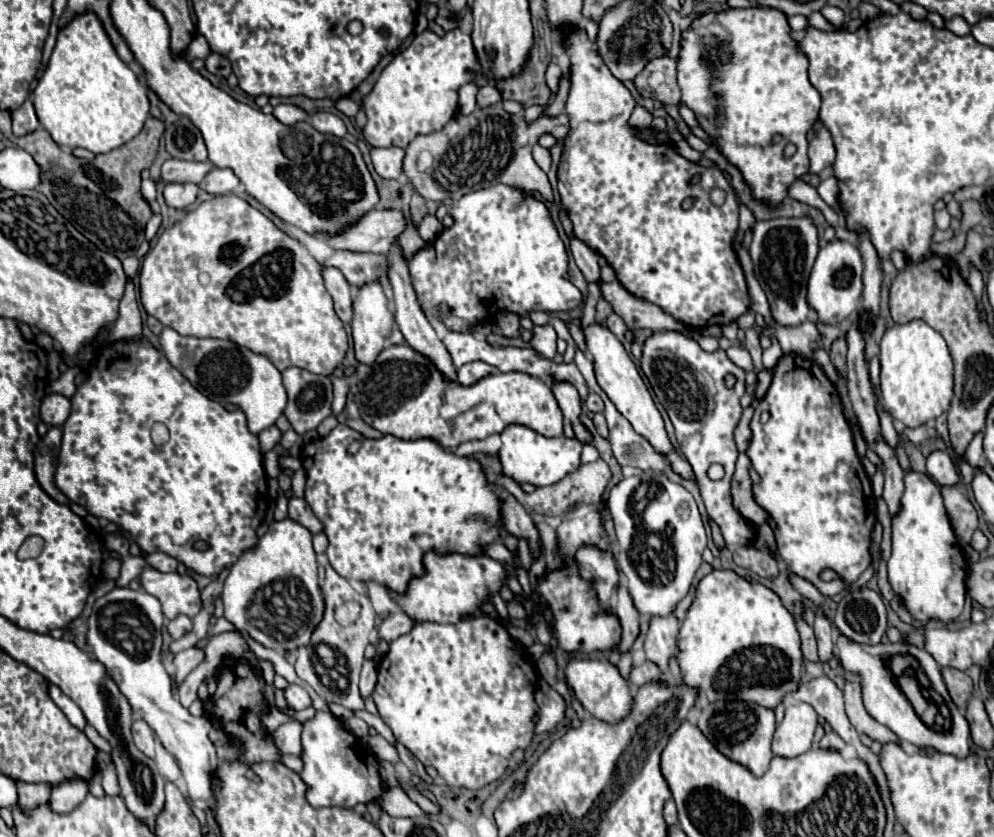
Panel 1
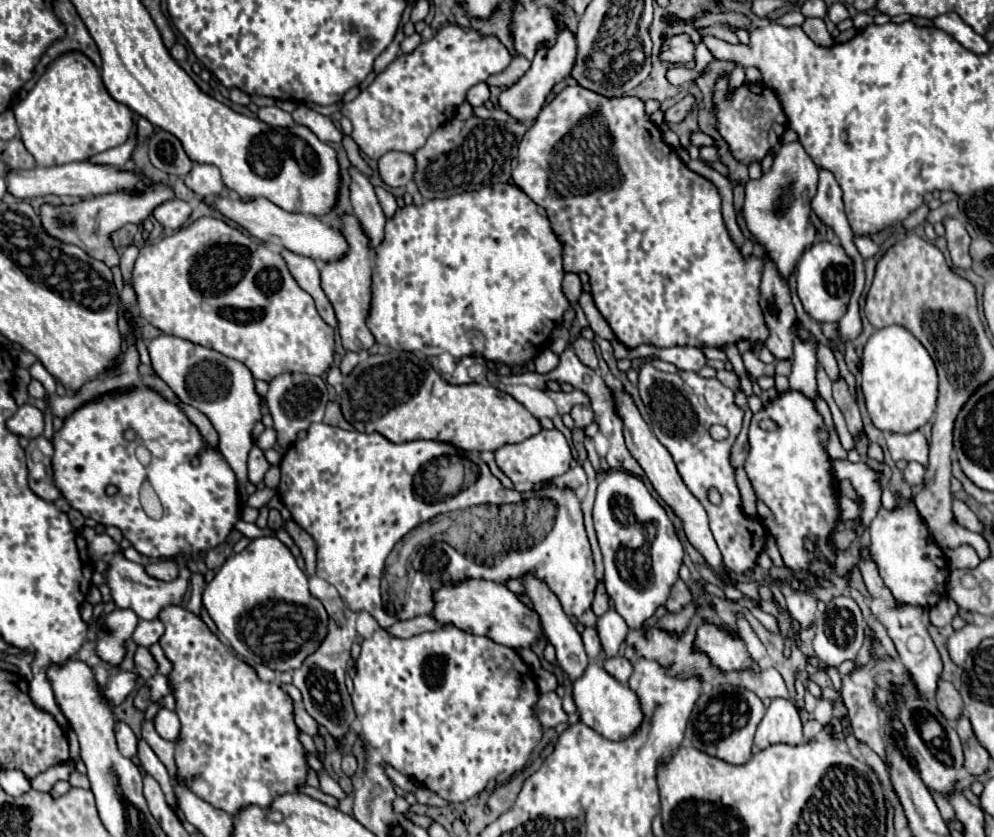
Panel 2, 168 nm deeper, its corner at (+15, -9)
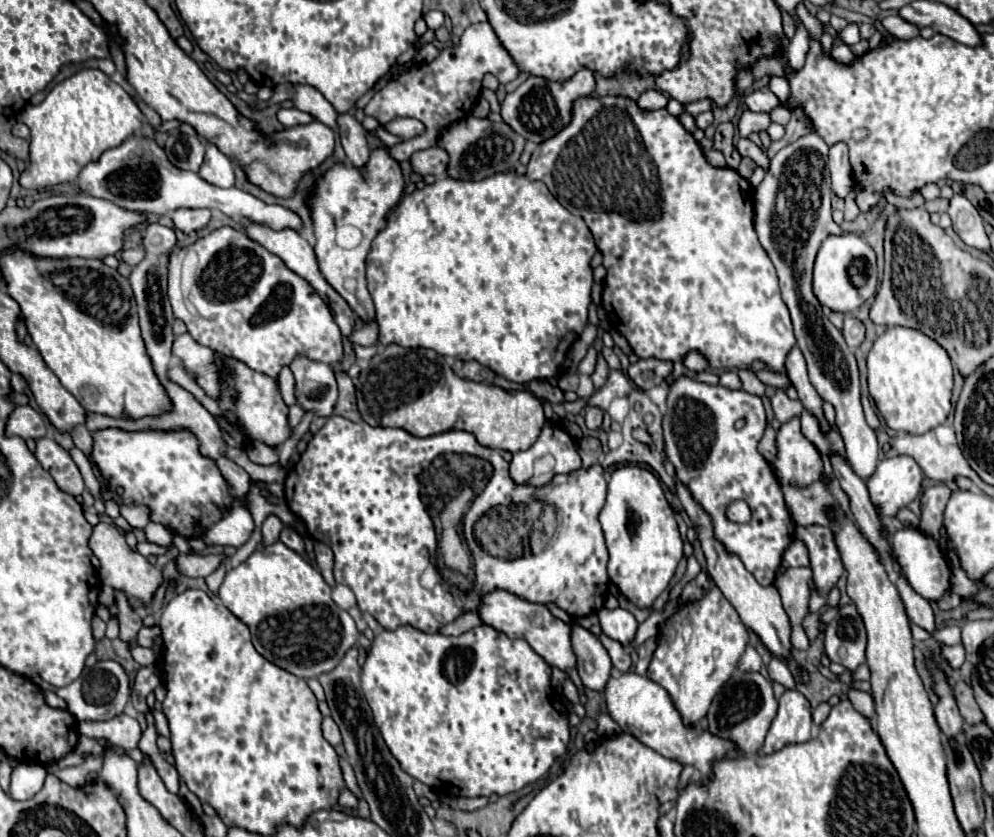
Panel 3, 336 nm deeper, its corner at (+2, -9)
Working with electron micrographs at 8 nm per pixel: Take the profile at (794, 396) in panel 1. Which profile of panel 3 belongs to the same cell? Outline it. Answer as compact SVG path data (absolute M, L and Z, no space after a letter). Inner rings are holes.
M799 417L783 423L777 431L777 455L771 461L781 485L807 487L823 475L823 461L817 447L801 433Z

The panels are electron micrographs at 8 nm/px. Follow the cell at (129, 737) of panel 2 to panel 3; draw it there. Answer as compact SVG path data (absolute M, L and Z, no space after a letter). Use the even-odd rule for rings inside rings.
M125 713L117 715L109 721L81 721L79 733L93 737L93 739L107 739L125 751L137 749L137 745L141 741L139 721Z

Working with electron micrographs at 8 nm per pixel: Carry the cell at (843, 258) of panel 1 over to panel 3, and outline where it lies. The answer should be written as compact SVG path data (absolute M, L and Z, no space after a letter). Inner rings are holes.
M831 235L821 243L821 249L813 267L813 293L819 303L831 311L853 313L863 301L867 301L875 293L877 285L877 265L875 251L871 245L855 235Z

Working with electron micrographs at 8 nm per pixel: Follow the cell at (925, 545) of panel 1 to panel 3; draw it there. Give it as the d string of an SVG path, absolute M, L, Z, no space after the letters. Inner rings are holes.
M903 527L895 531L895 535L891 535L891 547L899 561L903 577L907 579L907 583L915 593L919 593L929 601L939 601L949 591L951 567L949 567L949 561L945 561L945 553L941 553L941 547L937 545L937 541L933 541L931 537L925 537L925 533L917 527Z

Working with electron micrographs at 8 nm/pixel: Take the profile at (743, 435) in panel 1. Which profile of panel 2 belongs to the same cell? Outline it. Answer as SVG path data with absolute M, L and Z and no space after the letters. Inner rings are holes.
M750 413L746 415L746 421L744 421L744 429L740 433L740 437L736 439L734 447L732 447L732 465L734 467L742 467L746 457L748 457L748 451L750 451L750 445L748 445L748 423L750 423Z

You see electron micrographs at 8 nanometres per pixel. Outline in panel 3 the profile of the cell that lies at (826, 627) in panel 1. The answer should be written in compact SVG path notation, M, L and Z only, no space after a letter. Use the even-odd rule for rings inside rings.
M807 525L795 527L795 537L801 539L809 549L813 583L819 595L827 595L843 573L843 561L835 543L835 533L831 527Z

